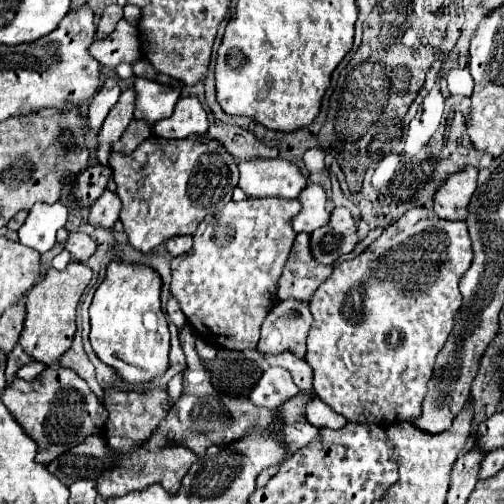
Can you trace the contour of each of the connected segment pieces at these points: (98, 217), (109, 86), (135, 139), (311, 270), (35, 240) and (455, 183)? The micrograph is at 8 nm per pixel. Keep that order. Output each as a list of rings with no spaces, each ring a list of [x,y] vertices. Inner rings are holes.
[[[105,191],[101,199],[97,199],[91,209],[89,209],[89,219],[87,223],[93,225],[95,229],[101,227],[101,229],[109,229],[115,225],[115,221],[119,219],[119,211],[121,211],[121,199],[111,193],[111,191]]]
[[[107,79],[105,85],[101,87],[101,91],[93,97],[91,101],[91,107],[89,107],[89,115],[87,115],[87,121],[89,121],[89,129],[97,131],[101,127],[101,123],[105,121],[107,113],[111,111],[111,107],[117,103],[119,99],[119,81],[117,79]]]
[[[133,119],[133,121],[129,123],[129,127],[125,129],[125,133],[121,135],[121,139],[115,143],[115,151],[129,155],[139,143],[143,143],[145,139],[149,139],[149,137],[153,135],[151,129],[153,129],[153,127],[151,127],[149,123],[141,121],[141,119]]]
[[[299,233],[279,279],[279,297],[293,297],[308,302],[317,287],[329,279],[331,271],[333,265],[319,265],[317,261],[313,261],[313,255],[309,251],[309,235]]]
[[[37,203],[29,211],[29,217],[21,225],[19,243],[35,249],[37,253],[45,253],[55,245],[55,233],[67,223],[67,207],[63,203],[47,205]]]
[[[465,167],[459,173],[449,175],[445,183],[437,189],[433,201],[433,211],[441,219],[467,219],[469,203],[477,187],[477,167]]]

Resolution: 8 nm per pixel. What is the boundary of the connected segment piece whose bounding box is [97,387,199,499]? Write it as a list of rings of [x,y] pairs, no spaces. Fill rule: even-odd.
[[[103,387],[103,403],[109,413],[105,421],[105,433],[109,451],[121,453],[123,459],[113,467],[113,471],[103,473],[97,479],[97,491],[101,499],[121,497],[129,491],[145,489],[153,483],[159,483],[169,491],[169,495],[175,495],[181,487],[181,479],[187,475],[189,467],[199,459],[193,451],[189,451],[183,445],[167,445],[159,451],[147,451],[143,449],[145,441],[157,431],[163,417],[169,413],[171,401],[167,395],[167,389],[155,387],[151,391],[137,391],[137,389],[115,389],[115,387]]]

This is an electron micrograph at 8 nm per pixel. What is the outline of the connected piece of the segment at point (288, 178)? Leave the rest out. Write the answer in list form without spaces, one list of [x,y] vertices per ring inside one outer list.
[[[235,159],[239,167],[239,187],[249,197],[285,197],[295,199],[307,187],[309,179],[295,163],[283,159]]]

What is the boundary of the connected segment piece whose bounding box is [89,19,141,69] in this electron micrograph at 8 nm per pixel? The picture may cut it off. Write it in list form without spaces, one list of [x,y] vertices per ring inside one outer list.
[[[125,19],[117,25],[117,29],[103,39],[95,39],[89,51],[97,61],[105,67],[115,69],[119,63],[135,63],[141,57],[141,45],[139,45],[139,33],[135,27],[131,27]]]

